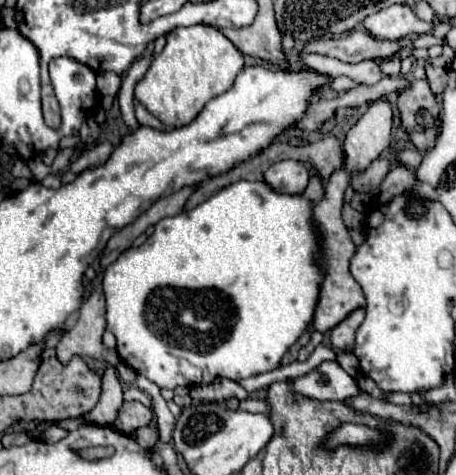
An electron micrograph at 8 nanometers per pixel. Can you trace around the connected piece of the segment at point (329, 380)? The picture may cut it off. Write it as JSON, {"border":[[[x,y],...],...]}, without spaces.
{"border":[[[324,361],[318,369],[298,377],[292,389],[316,401],[344,401],[360,393],[358,383],[336,361]]]}

